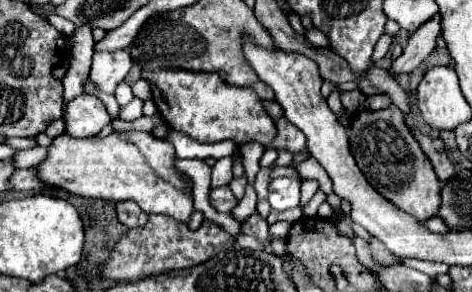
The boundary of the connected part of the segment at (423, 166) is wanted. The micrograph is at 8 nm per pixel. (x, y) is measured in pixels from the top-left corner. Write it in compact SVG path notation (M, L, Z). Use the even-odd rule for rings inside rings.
M390 105L382 111L358 113L352 119L348 135L358 167L364 171L366 179L378 193L382 193L398 209L416 217L420 223L426 223L438 215L442 181L436 177L436 173L432 173L428 157L424 157L418 141L410 135L410 129L406 127L398 107Z

